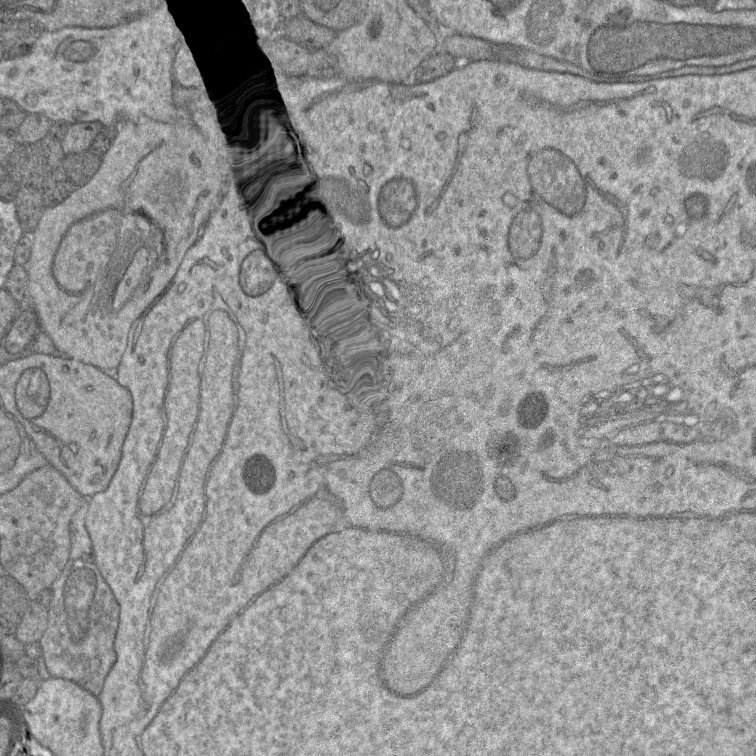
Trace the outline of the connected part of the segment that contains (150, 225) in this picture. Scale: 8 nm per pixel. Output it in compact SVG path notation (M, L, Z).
M149 117L122 119L94 176L87 183L75 188L60 203L47 206L31 234L32 247L25 264L28 274L27 300L36 310L41 329L52 339L58 355L94 365L117 379L118 366L127 348L128 335L134 321L170 284L237 173L237 154L218 127L207 126L206 123L196 123L196 126L188 122L168 123Z

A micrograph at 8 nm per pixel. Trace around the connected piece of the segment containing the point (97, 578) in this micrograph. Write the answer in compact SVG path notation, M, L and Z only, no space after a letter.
M69 559L50 589L48 626L40 638L48 672L51 677L73 681L98 697L104 680L116 661L114 642L119 624L119 604L95 562L85 562L82 559Z

